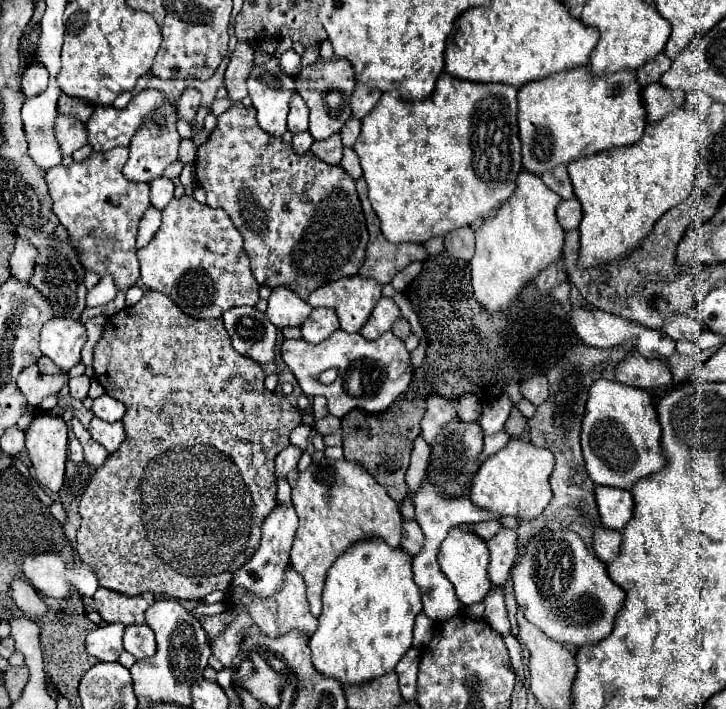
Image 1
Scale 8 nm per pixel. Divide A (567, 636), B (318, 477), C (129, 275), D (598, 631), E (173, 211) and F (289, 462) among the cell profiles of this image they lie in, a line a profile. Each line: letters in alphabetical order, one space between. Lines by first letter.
A D
B
C
E
F

